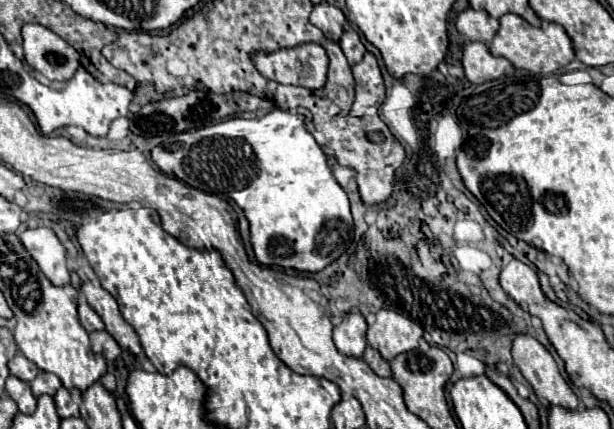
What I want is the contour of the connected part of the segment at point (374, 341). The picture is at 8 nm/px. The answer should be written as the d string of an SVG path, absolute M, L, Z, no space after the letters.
M380 309L374 325L368 327L368 345L376 349L384 361L392 361L396 355L416 349L422 333L422 327L412 319L396 311Z

